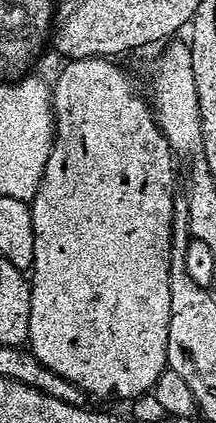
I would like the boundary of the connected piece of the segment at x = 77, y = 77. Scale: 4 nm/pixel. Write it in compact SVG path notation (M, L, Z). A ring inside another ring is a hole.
M112 58L108 59L70 59L64 64L65 68L57 75L57 84L54 82L51 87L51 98L53 100L53 121L55 130L53 132L53 148L49 151L47 157L47 165L45 172L41 178L39 189L35 193L35 197L31 201L33 209L33 224L35 225L35 257L31 268L31 290L29 300L31 301L31 309L29 310L29 338L27 340L28 350L32 351L36 359L43 365L47 365L47 369L51 369L51 373L57 373L59 377L63 377L67 381L74 383L81 392L86 396L94 395L97 399L125 399L132 401L144 395L145 392L152 392L155 381L167 369L165 362L165 354L167 353L167 329L169 328L169 314L171 313L171 289L169 288L169 246L171 245L171 237L173 236L173 200L175 192L173 192L173 158L175 152L170 147L167 137L161 132L160 125L157 124L157 117L153 114L150 106L144 99L137 95L137 91L133 88L133 83L129 80L129 75L121 67L116 67Z

